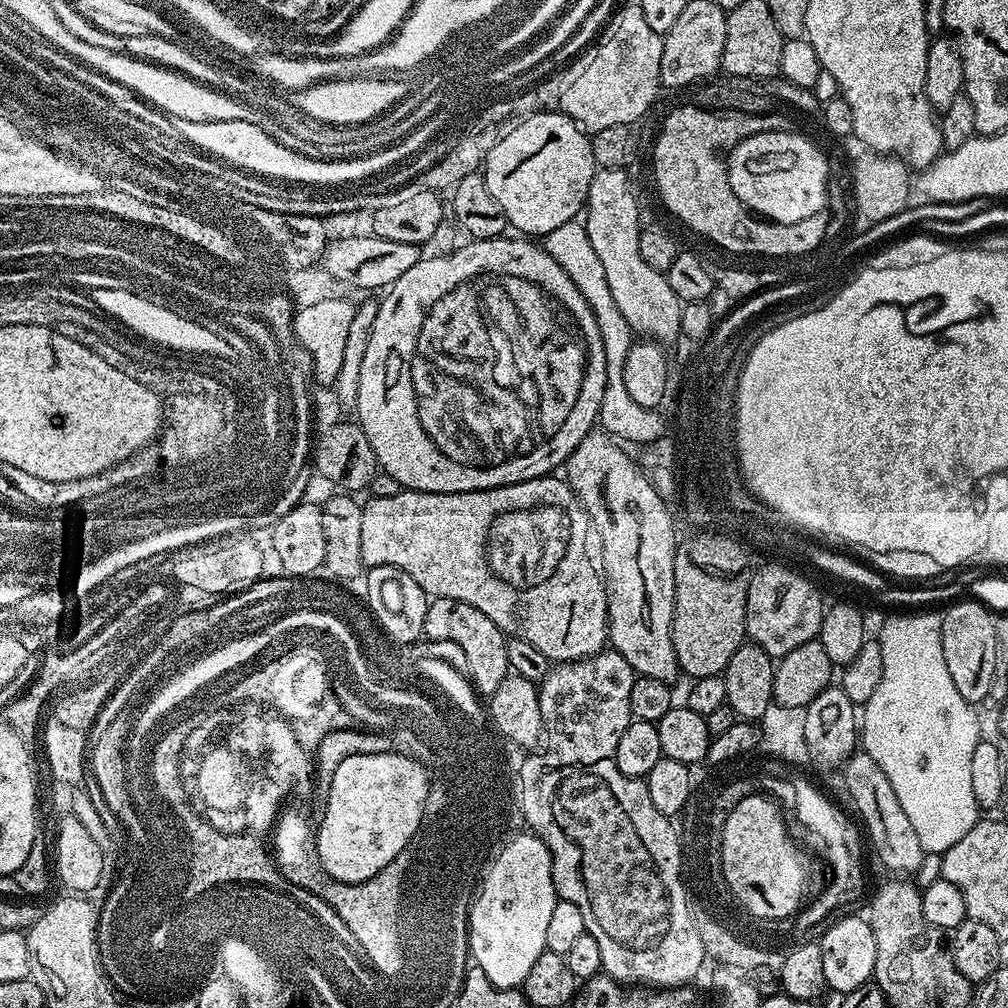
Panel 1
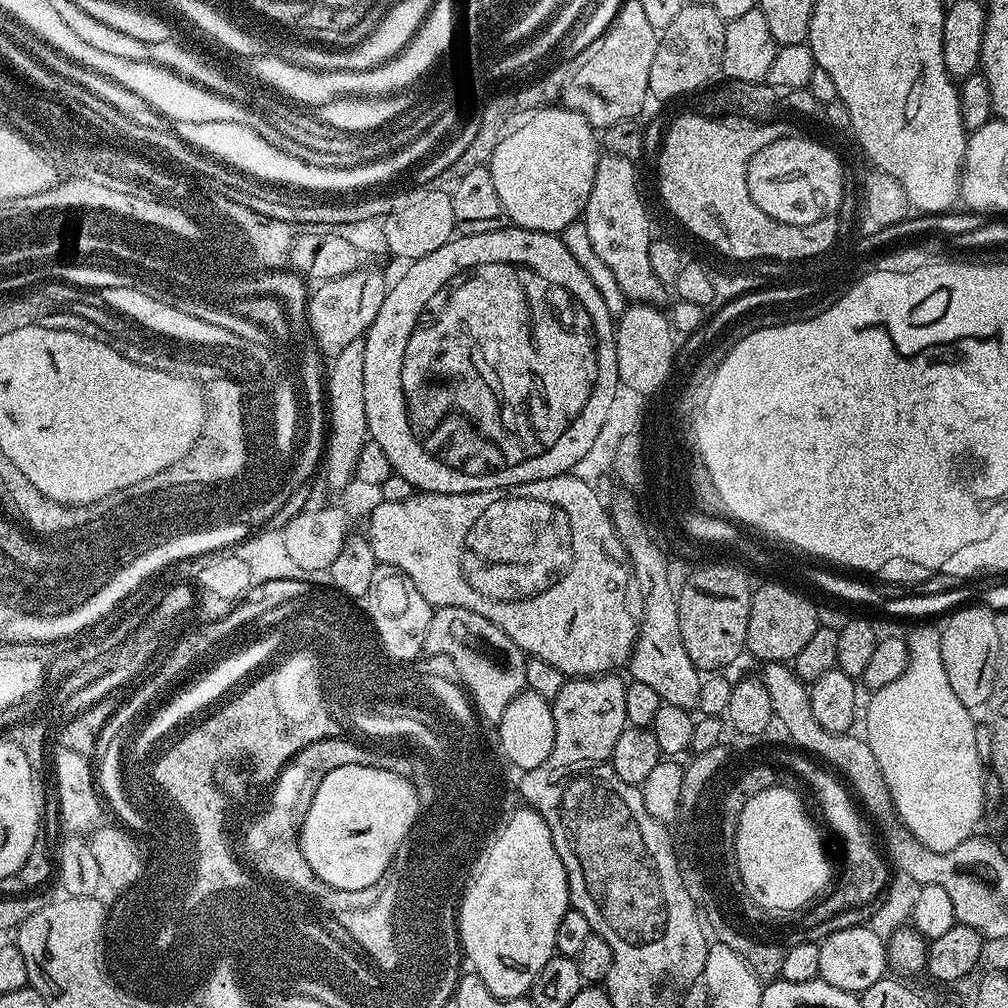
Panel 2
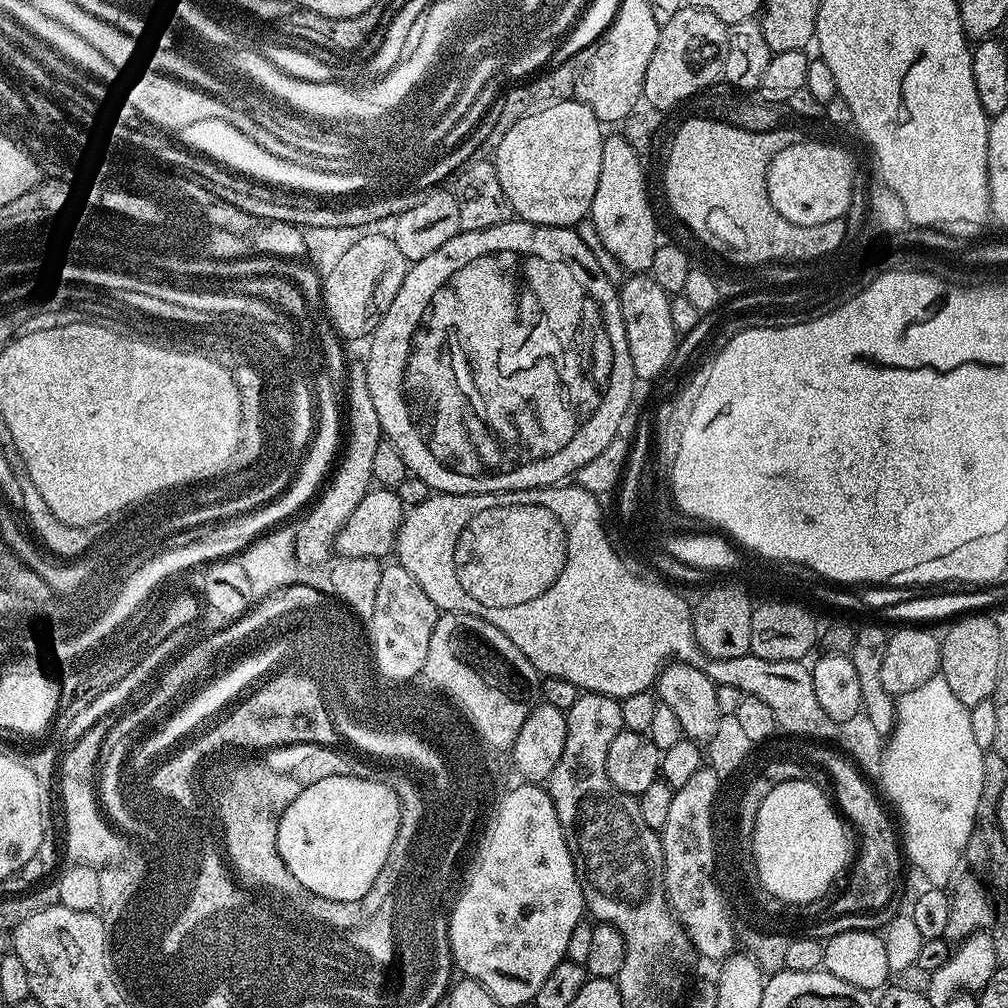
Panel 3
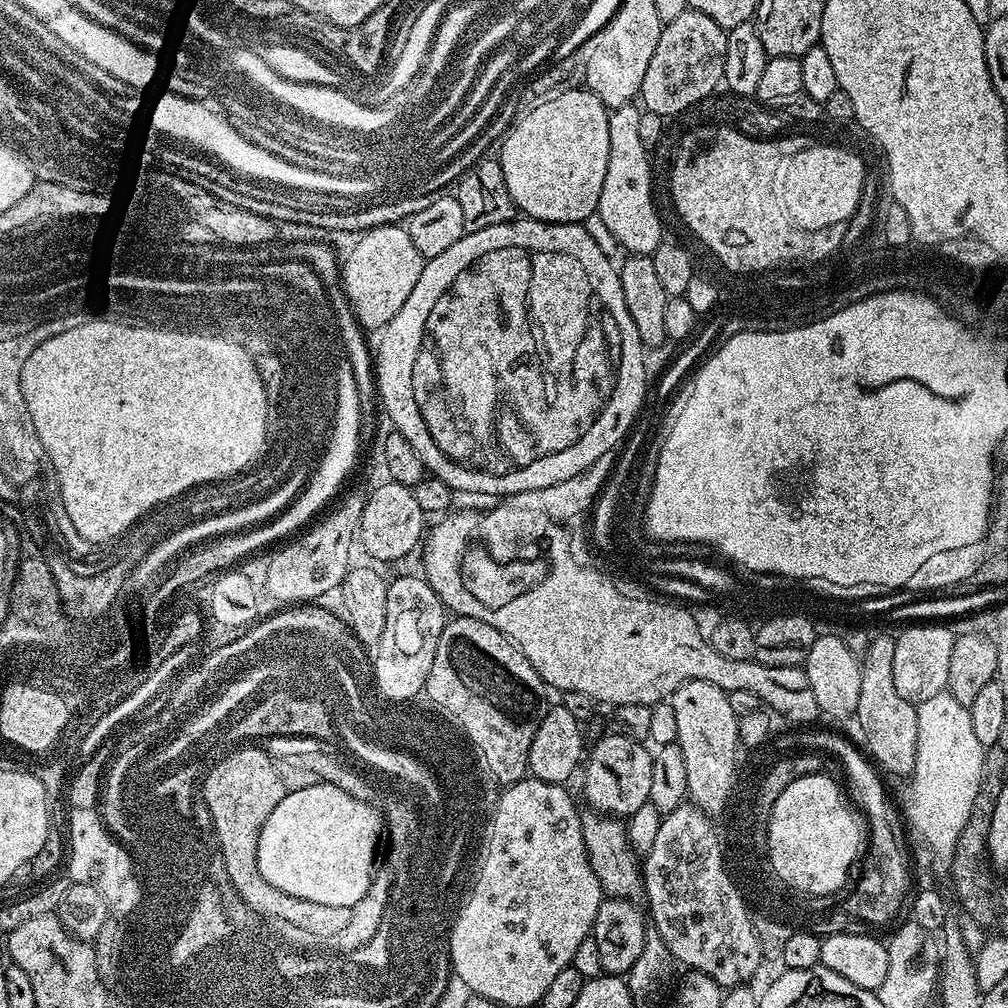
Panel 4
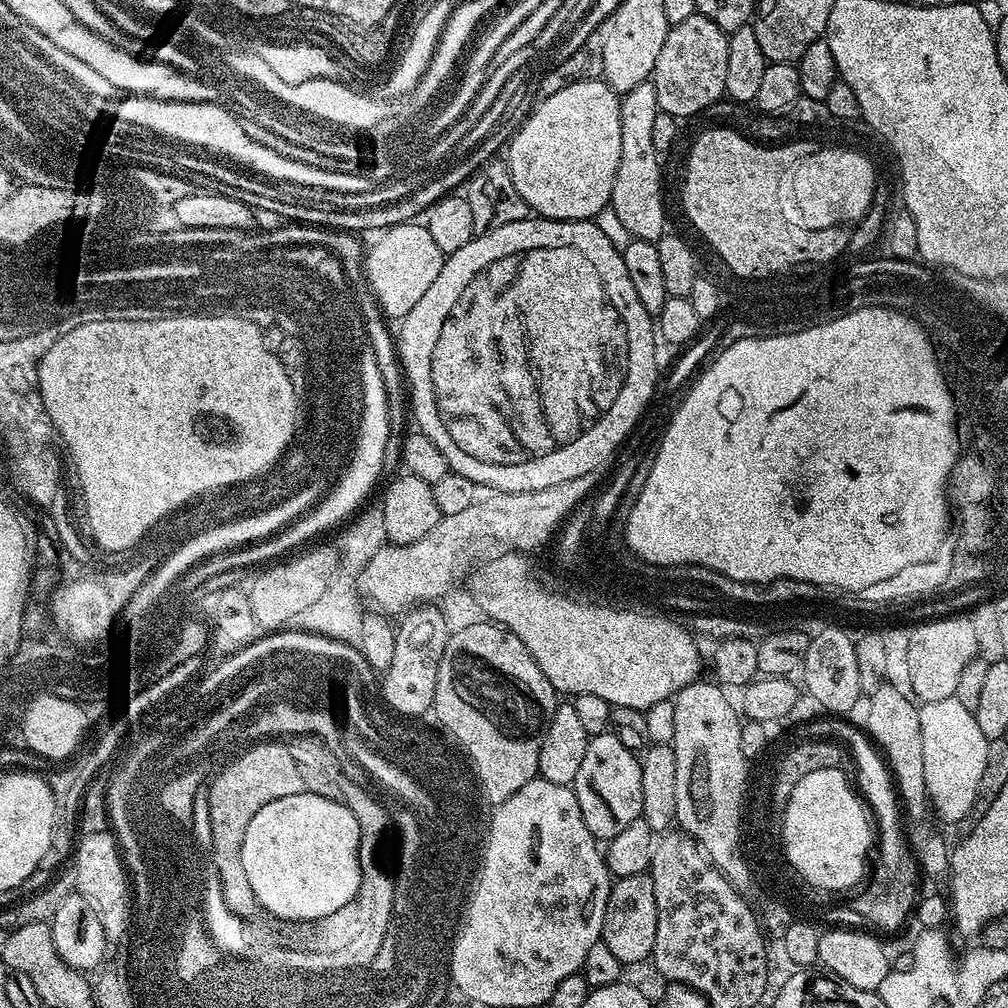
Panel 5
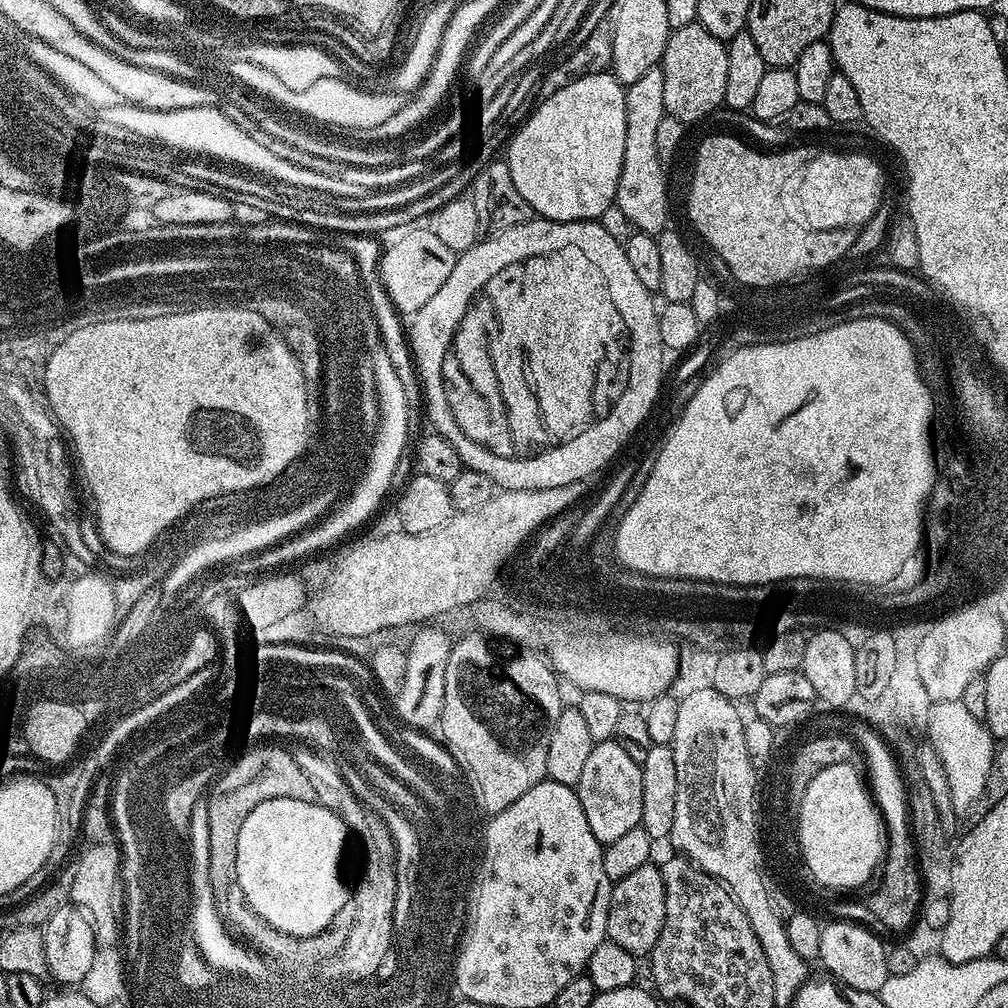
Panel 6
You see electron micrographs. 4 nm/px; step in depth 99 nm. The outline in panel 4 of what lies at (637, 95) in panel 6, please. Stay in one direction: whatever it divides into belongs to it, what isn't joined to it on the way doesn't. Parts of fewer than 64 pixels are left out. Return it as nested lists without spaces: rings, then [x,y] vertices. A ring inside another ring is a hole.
[[[635,103],[623,104],[608,113],[610,126],[610,158],[606,166],[606,182],[602,186],[598,217],[604,228],[628,254],[651,256],[662,242],[662,225],[652,195],[650,150],[639,133],[641,109]]]

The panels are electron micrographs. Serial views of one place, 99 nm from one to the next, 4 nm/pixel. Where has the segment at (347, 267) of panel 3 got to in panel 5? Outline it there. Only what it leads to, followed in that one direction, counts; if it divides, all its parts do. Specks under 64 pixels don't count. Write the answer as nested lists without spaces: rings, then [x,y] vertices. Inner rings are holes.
[[[420,222],[394,225],[379,233],[365,251],[362,261],[363,279],[368,279],[367,291],[376,300],[377,306],[389,321],[399,322],[410,310],[414,310],[414,302],[430,290],[434,278],[438,278],[438,270],[442,270],[446,253],[438,250],[434,238],[430,238],[427,227]]]

